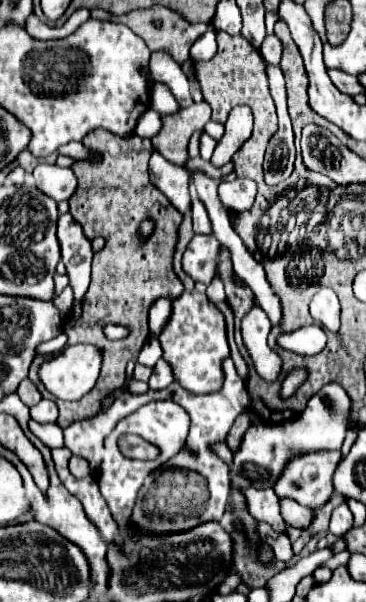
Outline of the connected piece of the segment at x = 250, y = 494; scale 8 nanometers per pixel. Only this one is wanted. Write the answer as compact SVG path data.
M243 488L247 512L255 520L263 520L269 526L273 526L277 532L285 532L287 524L283 524L283 518L279 516L279 498L273 490L255 490L255 488Z

